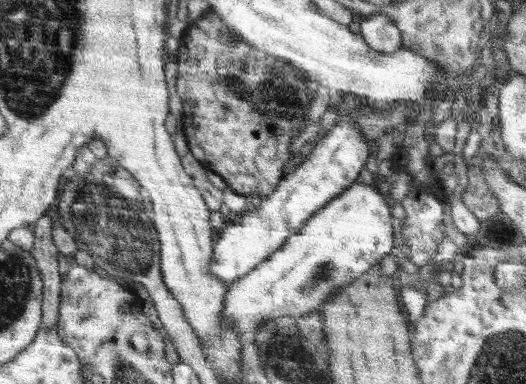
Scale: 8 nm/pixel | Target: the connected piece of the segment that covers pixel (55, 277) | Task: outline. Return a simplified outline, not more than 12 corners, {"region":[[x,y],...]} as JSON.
{"region":[[48,214],[30,250],[44,282],[41,325],[56,327],[61,276]]}

